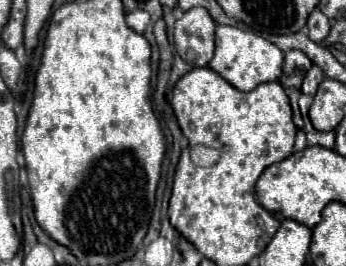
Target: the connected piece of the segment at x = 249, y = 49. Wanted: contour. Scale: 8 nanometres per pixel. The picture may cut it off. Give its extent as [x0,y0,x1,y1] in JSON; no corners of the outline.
[209,25,283,92]

